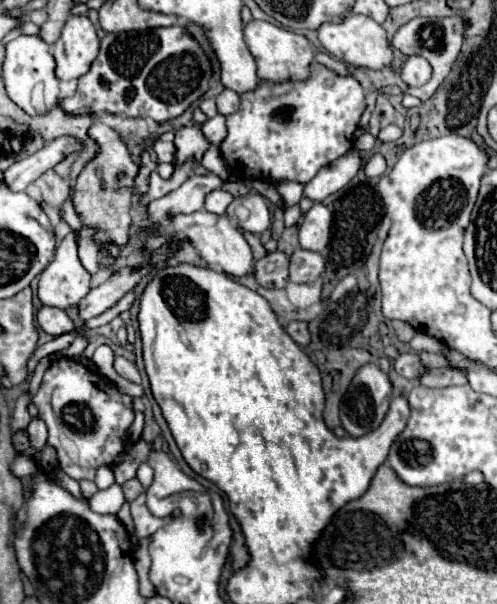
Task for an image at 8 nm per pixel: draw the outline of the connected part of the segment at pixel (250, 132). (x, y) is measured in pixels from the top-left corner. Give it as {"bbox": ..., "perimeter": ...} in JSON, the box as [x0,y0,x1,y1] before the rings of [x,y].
{"bbox":[221,62,365,184],"perimeter":[[[319,62],[309,64],[307,80],[285,80],[285,82],[259,82],[255,90],[241,94],[241,106],[235,114],[227,116],[229,134],[221,144],[221,156],[231,174],[243,180],[267,180],[271,184],[279,182],[309,182],[319,168],[331,164],[339,156],[345,156],[355,142],[355,130],[365,104],[363,86],[349,74],[339,76]]]}

